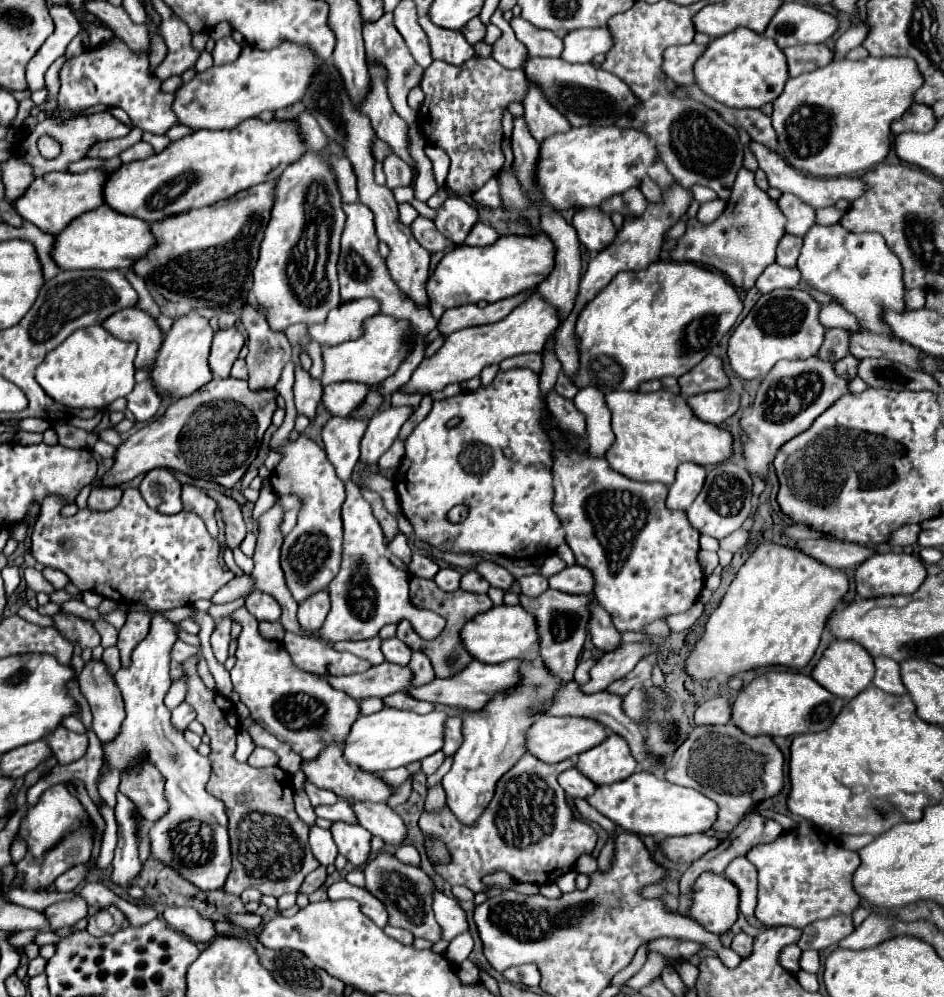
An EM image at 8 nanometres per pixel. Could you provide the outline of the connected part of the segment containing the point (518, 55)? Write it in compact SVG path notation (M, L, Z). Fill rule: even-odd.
M497 10L491 16L491 22L501 30L501 38L493 44L493 58L503 66L503 68L523 68L523 62L527 60L527 50L523 44L517 40L513 28L509 22L505 22L503 12Z

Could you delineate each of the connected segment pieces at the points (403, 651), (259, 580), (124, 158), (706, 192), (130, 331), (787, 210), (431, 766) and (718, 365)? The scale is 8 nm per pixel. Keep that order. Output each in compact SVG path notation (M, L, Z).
M391 638L391 640L383 640L383 646L381 646L383 654L385 654L385 660L387 662L393 662L393 664L399 664L399 666L407 666L409 660L411 660L411 650L397 638Z
M279 502L261 516L261 532L257 536L257 550L255 550L255 568L251 572L251 578L253 578L253 592L255 590L261 590L261 592L267 592L267 594L273 594L277 598L277 602L281 604L281 624L286 631L293 632L295 634L301 634L301 630L297 628L297 602L293 600L289 588L285 586L285 578L283 578L283 570L279 566L279 550L281 550L281 544L283 544L283 536L279 532L279 524L283 520L283 512L281 512L281 506Z
M137 142L137 144L133 144L131 148L127 148L127 150L123 150L121 154L119 154L119 158L121 158L121 162L123 164L129 164L129 162L133 162L133 160L145 160L145 158L149 158L149 156L153 156L155 152L153 152L153 148L147 144L147 142Z
M693 186L691 188L693 190L693 196L695 196L695 200L697 202L709 202L709 200L715 200L717 198L717 194L711 190L711 188L703 188L703 186Z
M133 306L115 312L113 316L109 316L109 320L105 320L103 326L109 328L109 332L113 332L117 338L139 344L141 354L137 354L135 358L137 370L147 370L147 372L153 370L161 342L165 338L153 316Z
M783 194L777 200L777 206L787 218L787 226L785 226L787 234L805 236L805 232L815 224L815 208L801 204L801 200L797 200L797 196Z
M437 752L435 756L427 756L427 758L421 762L421 770L425 772L425 776L431 776L431 774L443 764L443 760L445 760L443 752Z
M709 354L705 356L705 360L701 360L701 364L697 364L697 368L689 370L685 376L679 378L679 386L683 390L683 396L695 396L709 390L729 388L729 378L723 370L721 358Z

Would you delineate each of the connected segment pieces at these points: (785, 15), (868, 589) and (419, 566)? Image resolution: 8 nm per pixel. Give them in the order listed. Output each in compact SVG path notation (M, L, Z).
M801 2L783 4L773 16L767 38L773 38L779 48L797 44L817 44L825 42L837 30L837 18Z
M887 552L887 554L873 554L863 564L857 566L855 582L857 582L857 594L861 598L873 598L873 596L897 596L897 594L913 594L927 578L925 566L919 558L905 554L905 552Z
M415 552L411 564L407 566L407 572L411 576L419 576L419 578L433 578L439 572L439 566L437 566L437 562L431 556Z

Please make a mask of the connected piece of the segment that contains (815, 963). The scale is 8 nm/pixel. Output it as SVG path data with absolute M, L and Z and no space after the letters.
M803 952L801 954L801 970L817 972L819 970L819 954L817 952Z

